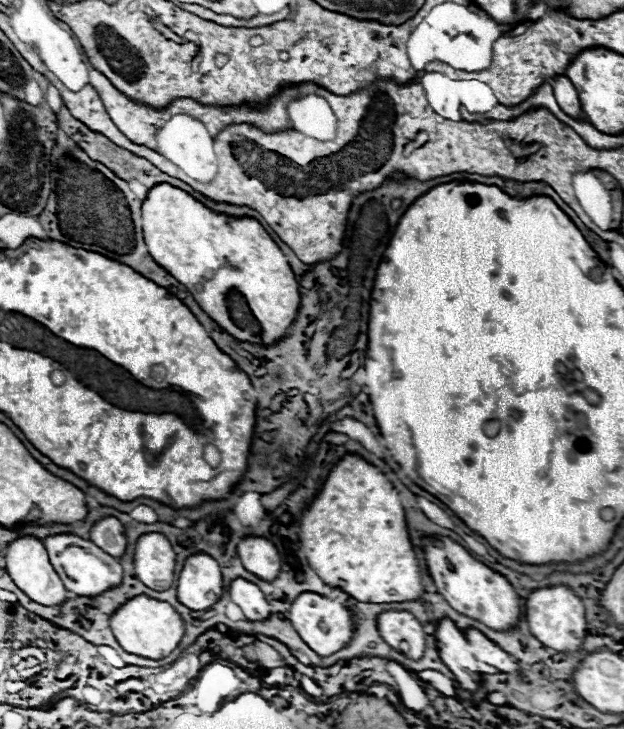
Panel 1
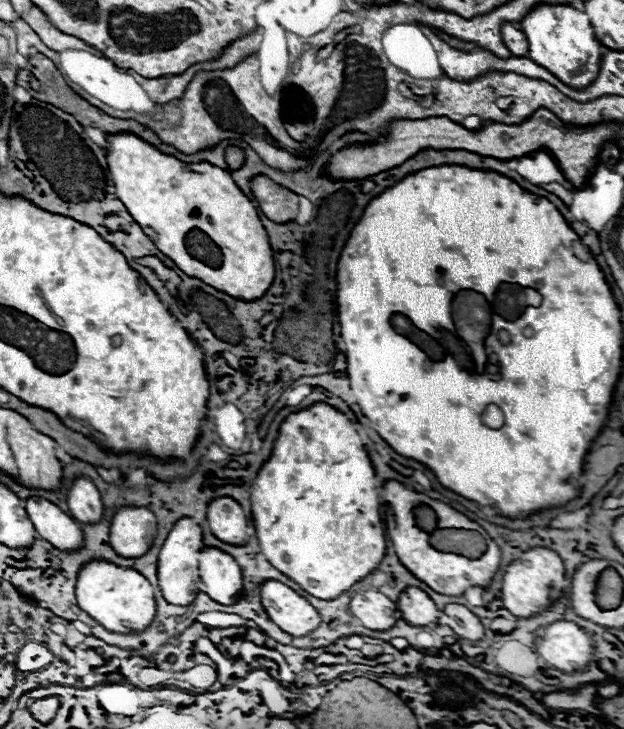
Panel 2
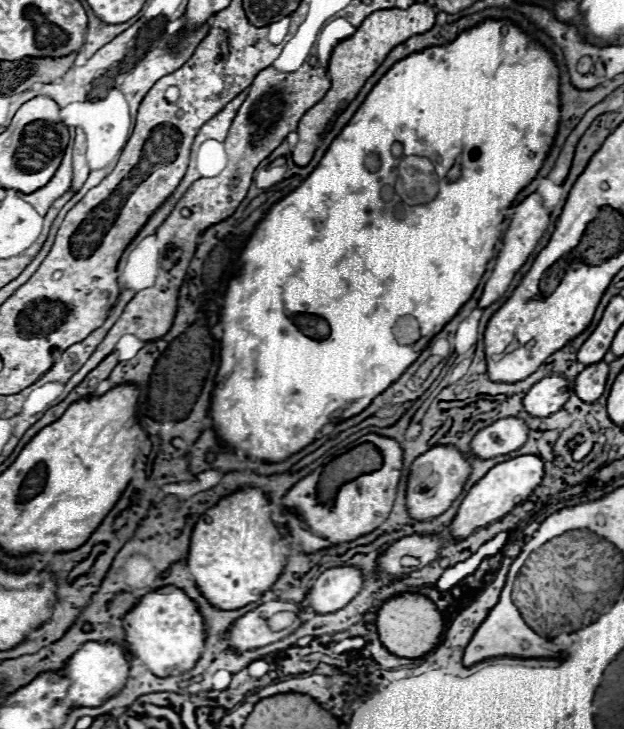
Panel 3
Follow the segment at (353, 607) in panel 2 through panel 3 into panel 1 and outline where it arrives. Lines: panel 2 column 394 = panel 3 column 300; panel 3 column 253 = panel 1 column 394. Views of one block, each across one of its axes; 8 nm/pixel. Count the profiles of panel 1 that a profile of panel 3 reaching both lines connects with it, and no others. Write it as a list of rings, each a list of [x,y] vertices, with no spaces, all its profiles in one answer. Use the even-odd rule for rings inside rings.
[[[382,612],[378,616],[378,630],[388,646],[400,650],[400,654],[404,654],[406,658],[422,658],[426,650],[426,634],[422,624],[410,612]]]

